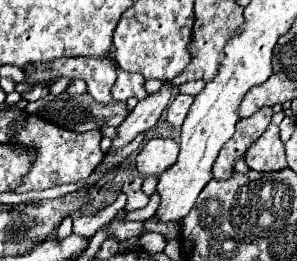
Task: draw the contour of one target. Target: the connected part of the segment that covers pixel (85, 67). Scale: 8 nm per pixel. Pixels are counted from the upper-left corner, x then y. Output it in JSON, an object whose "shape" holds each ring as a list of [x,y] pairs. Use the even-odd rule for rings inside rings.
{"shape":[[[78,56],[68,60],[52,60],[48,64],[28,64],[28,68],[22,68],[26,74],[28,84],[48,82],[56,80],[60,76],[68,78],[80,78],[88,86],[88,94],[100,102],[108,104],[112,102],[112,86],[116,82],[116,62],[108,56],[90,58],[90,56]]]}

